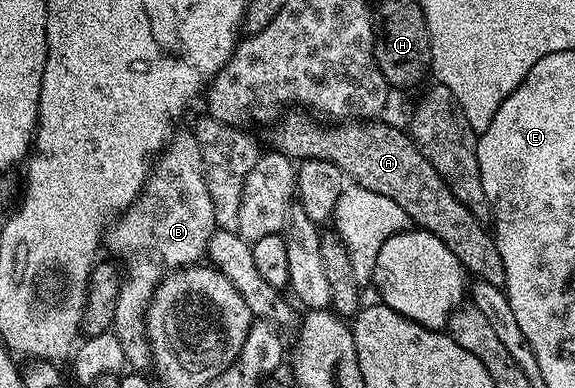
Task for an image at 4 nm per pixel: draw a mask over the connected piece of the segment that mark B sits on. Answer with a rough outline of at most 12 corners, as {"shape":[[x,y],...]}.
{"shape":[[177,131],[104,233],[124,260],[113,325],[152,363],[146,313],[216,231],[195,131]]}

